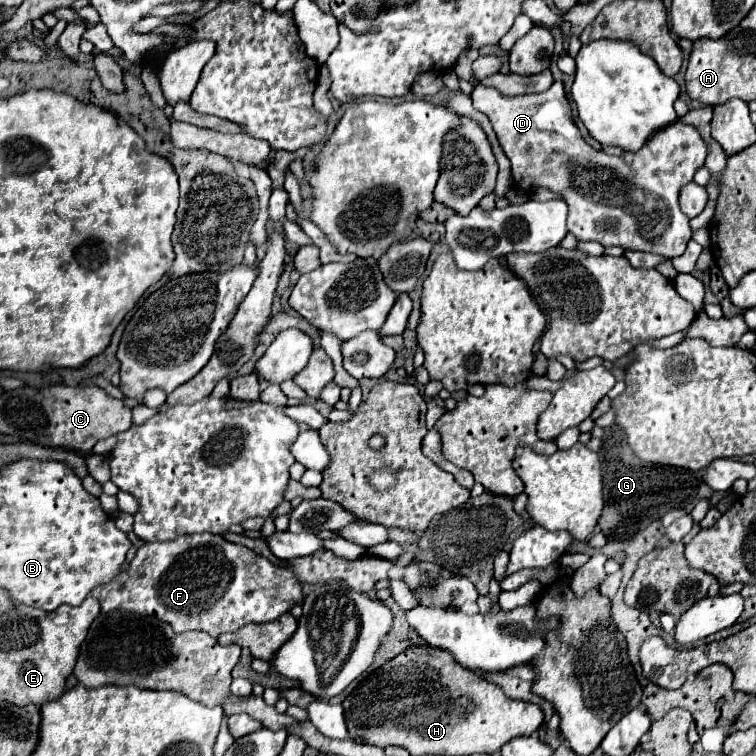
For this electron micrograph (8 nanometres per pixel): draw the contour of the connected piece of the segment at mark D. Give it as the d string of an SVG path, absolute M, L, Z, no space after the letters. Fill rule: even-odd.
M555 81L543 93L517 95L517 97L501 97L501 93L493 87L477 85L473 95L473 107L485 113L497 133L497 139L511 161L511 175L519 189L535 191L545 187L565 199L569 205L569 231L581 241L597 241L603 247L619 245L623 249L633 251L649 251L665 255L673 259L681 255L691 239L691 227L685 213L679 209L679 191L683 185L693 181L697 169L705 165L709 145L701 137L699 129L693 125L685 125L681 121L671 123L669 127L657 131L645 147L637 153L623 153L621 157L607 155L603 151L595 151L587 145L573 123L571 105L565 97L565 89L561 81Z

